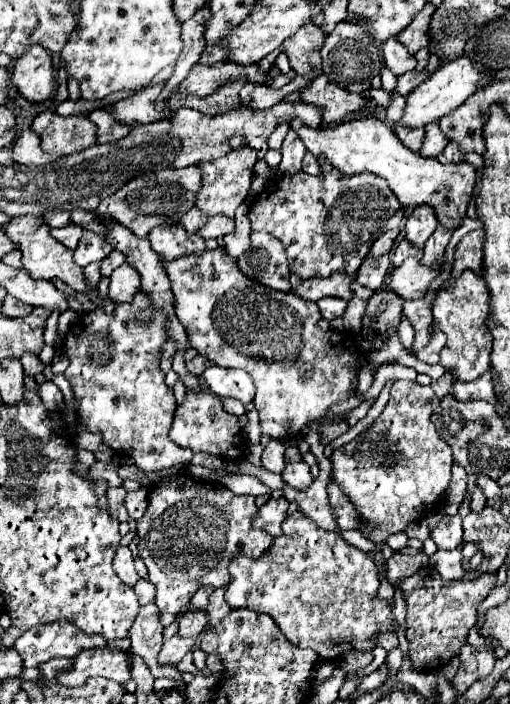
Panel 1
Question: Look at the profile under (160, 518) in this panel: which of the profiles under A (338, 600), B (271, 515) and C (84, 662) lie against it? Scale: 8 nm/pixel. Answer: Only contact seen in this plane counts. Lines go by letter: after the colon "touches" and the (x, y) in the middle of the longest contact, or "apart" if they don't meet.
A: touches (245, 555)
B: touches (259, 528)
C: apart

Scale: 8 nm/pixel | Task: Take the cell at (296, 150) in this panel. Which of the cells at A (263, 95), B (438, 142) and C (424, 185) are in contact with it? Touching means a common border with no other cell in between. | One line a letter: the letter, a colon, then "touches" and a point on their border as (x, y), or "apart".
A: apart
B: apart
C: touches (300, 138)

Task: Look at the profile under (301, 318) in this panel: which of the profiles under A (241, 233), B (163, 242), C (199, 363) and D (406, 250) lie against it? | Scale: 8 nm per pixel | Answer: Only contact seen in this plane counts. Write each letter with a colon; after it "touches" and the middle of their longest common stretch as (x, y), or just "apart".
A: touches (229, 254)
B: touches (184, 257)
C: touches (206, 358)
D: apart

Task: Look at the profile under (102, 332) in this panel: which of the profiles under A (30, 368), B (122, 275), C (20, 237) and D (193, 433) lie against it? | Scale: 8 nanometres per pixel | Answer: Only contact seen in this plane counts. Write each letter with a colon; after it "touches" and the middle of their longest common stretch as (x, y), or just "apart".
A: apart
B: touches (130, 299)
C: touches (106, 310)
D: touches (171, 438)

